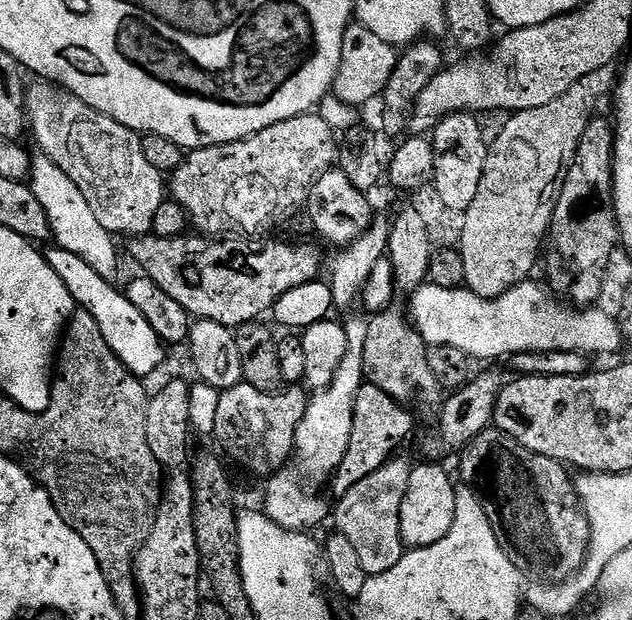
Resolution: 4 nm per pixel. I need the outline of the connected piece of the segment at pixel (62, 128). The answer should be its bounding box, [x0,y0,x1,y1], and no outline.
[25,80,167,236]

